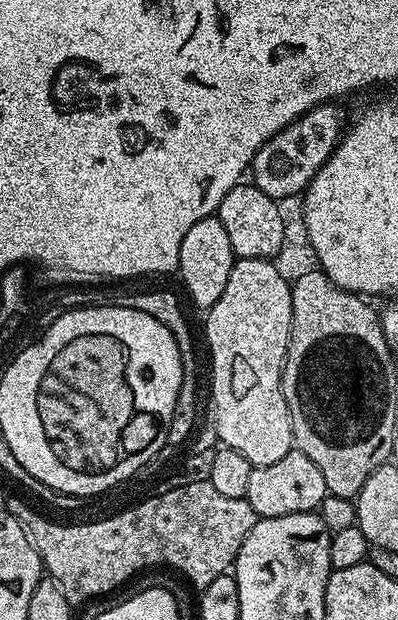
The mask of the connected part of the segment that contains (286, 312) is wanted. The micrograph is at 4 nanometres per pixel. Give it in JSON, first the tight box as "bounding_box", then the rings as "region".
{"bounding_box":[204,259,293,467],"region":[[[236,259],[230,269],[230,281],[226,281],[226,289],[222,289],[222,297],[214,301],[214,305],[207,308],[208,320],[204,323],[204,335],[208,338],[208,351],[212,354],[212,415],[216,418],[216,435],[219,442],[225,447],[234,449],[246,457],[253,467],[262,465],[274,465],[274,461],[279,461],[286,457],[286,453],[293,450],[292,422],[290,413],[286,405],[284,389],[280,385],[280,378],[284,375],[284,358],[288,352],[288,342],[290,341],[290,329],[292,328],[292,284],[282,272],[276,268],[277,264],[270,259]]]}

